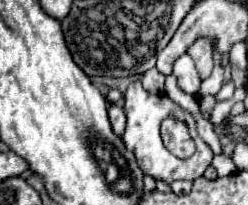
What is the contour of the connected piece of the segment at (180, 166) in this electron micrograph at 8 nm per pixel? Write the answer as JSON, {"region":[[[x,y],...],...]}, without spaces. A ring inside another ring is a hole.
{"region":[[[133,81],[127,91],[125,91],[125,113],[127,113],[127,127],[125,127],[125,133],[123,133],[123,143],[129,151],[133,151],[133,155],[137,157],[137,163],[139,167],[143,169],[143,173],[155,177],[155,179],[163,179],[165,183],[171,183],[175,179],[197,179],[205,173],[205,169],[211,165],[211,159],[213,159],[213,151],[211,147],[199,137],[197,133],[197,121],[195,117],[181,109],[179,105],[175,105],[167,95],[153,95],[149,91],[145,91],[141,87],[139,81]],[[167,115],[175,115],[175,117],[181,117],[187,125],[189,125],[189,131],[191,131],[191,137],[195,139],[197,143],[197,151],[191,159],[179,159],[175,155],[171,155],[171,151],[163,145],[161,141],[161,135],[159,135],[159,125],[161,121],[167,117]]]}

